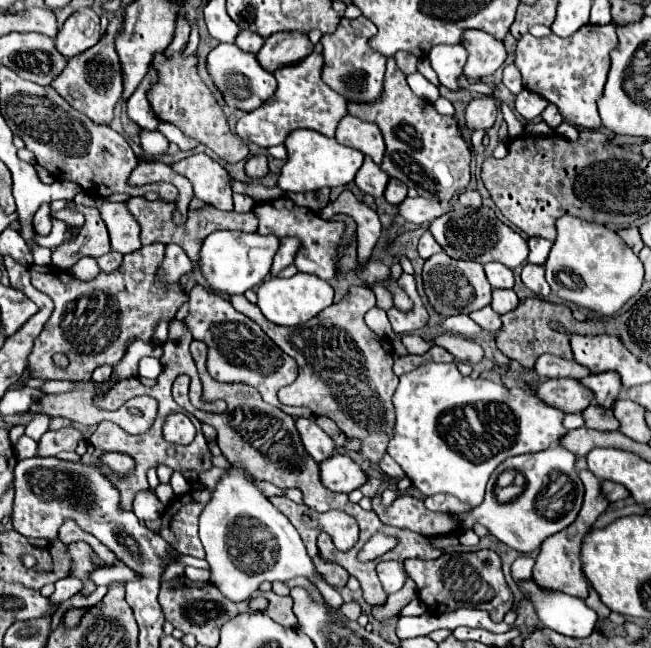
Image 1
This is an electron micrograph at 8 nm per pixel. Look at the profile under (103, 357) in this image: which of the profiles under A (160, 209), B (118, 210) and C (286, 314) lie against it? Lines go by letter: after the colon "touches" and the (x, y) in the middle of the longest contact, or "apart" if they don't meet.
A: touches (155, 243)
B: touches (133, 251)
C: apart

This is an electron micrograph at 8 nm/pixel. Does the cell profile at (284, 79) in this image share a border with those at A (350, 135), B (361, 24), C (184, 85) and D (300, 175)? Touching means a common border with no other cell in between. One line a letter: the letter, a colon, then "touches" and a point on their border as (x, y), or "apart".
A: touches (338, 122)
B: touches (327, 83)
C: touches (241, 137)
D: touches (308, 129)

